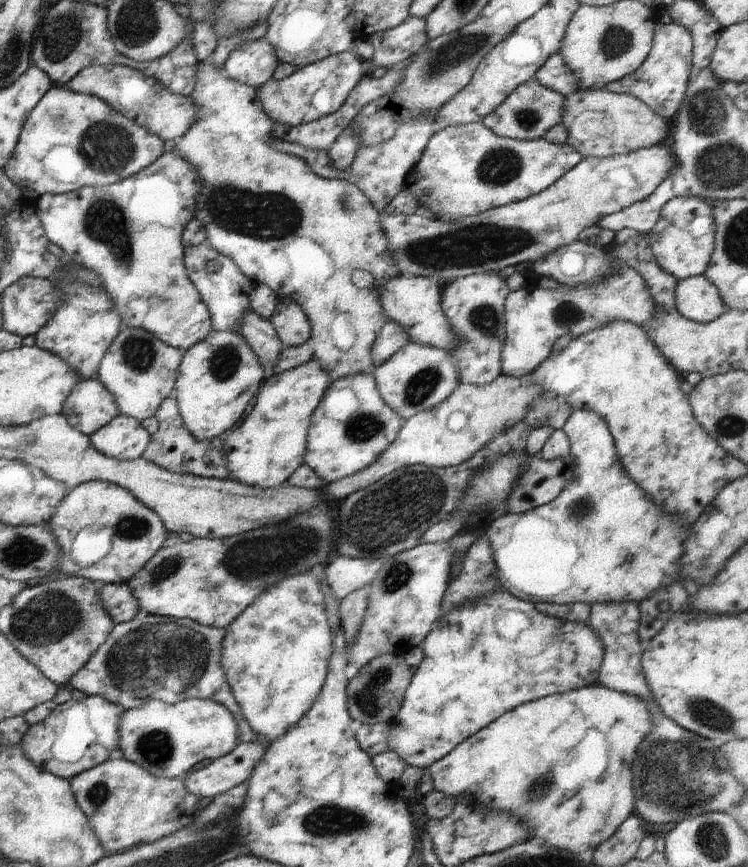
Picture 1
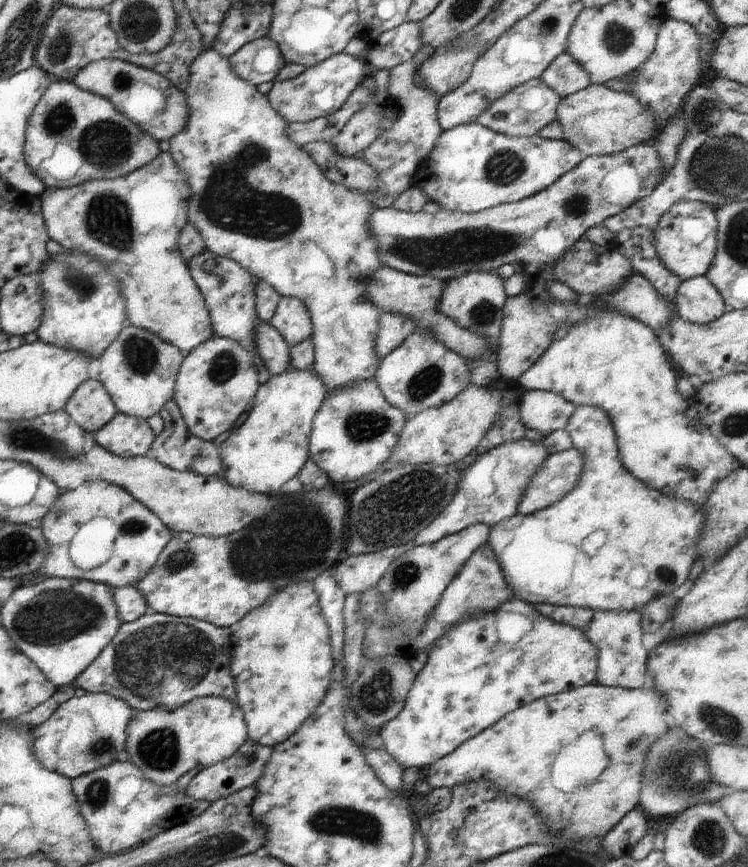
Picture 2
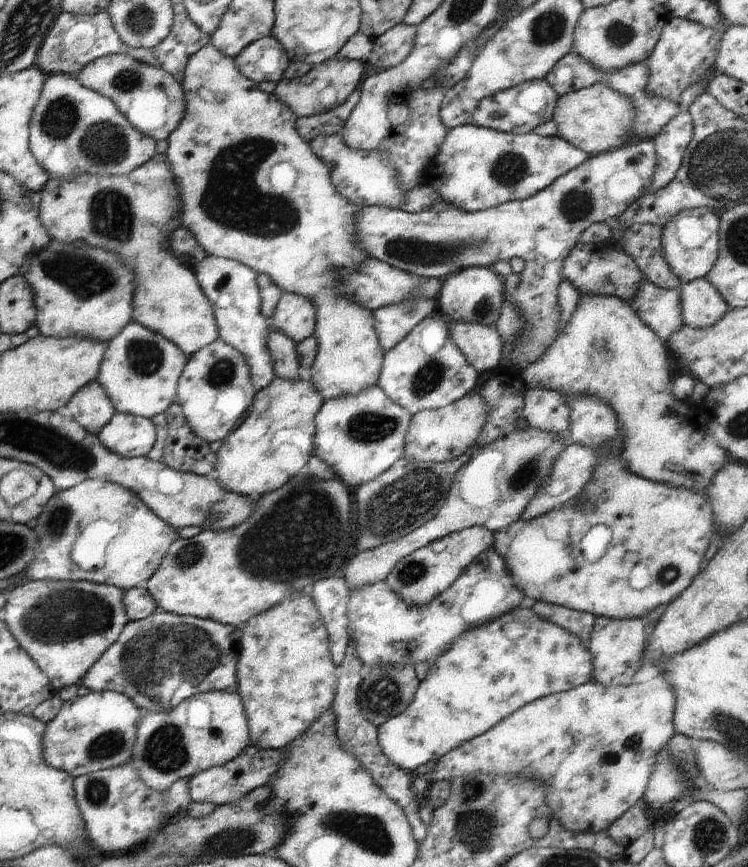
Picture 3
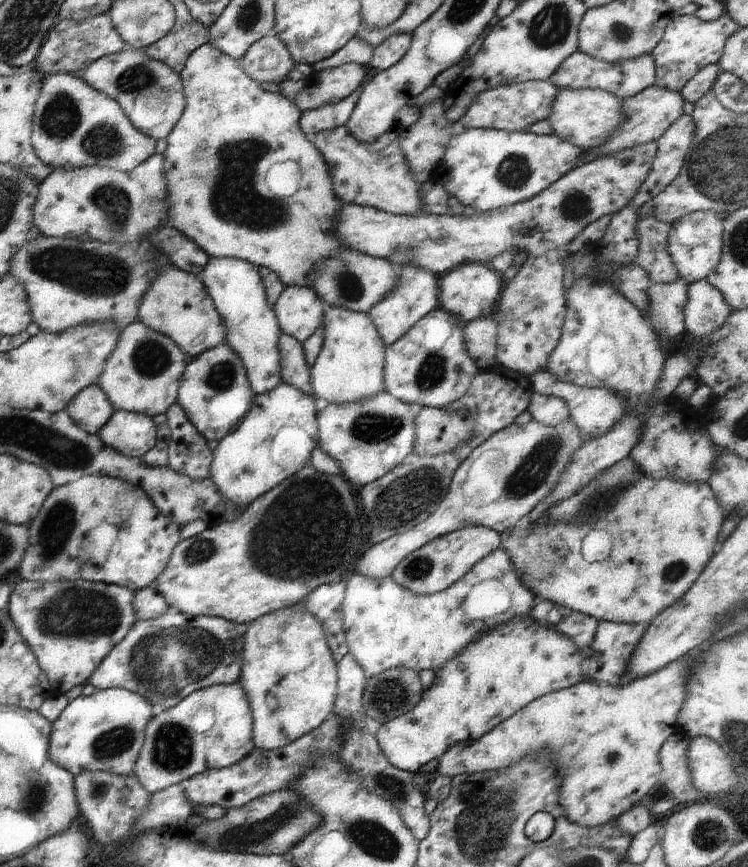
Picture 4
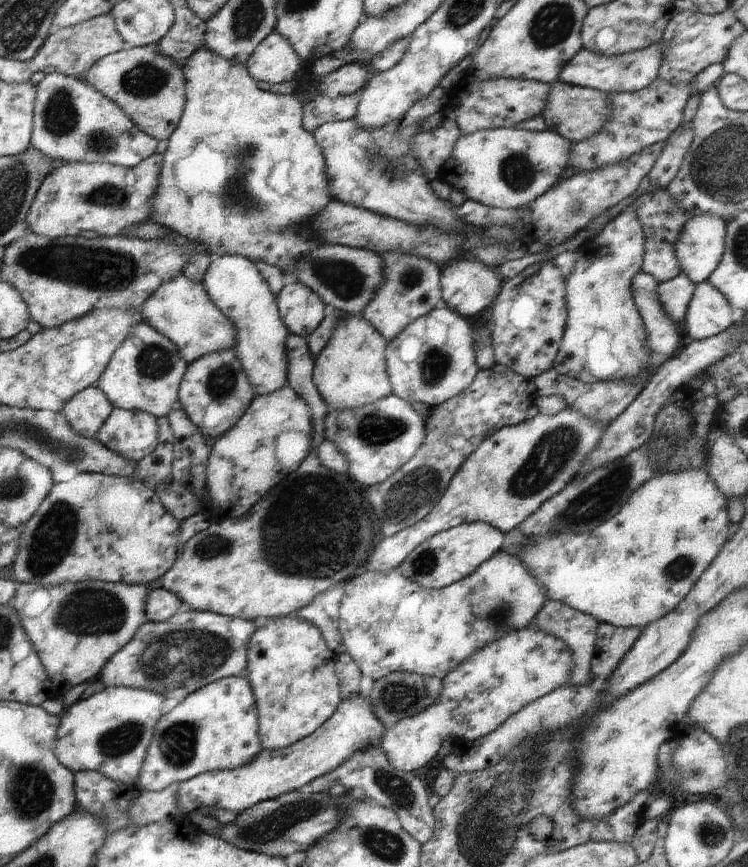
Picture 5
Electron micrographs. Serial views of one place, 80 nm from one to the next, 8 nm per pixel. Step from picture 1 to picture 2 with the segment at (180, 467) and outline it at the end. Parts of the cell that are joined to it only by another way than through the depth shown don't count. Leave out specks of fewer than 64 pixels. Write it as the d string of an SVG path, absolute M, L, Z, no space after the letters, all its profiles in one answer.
M169 400L163 404L158 415L163 418L164 427L150 445L148 456L177 471L192 471L205 477L222 476L223 462L219 453L219 446L216 446L214 441L205 441L188 430L179 406L174 400Z

